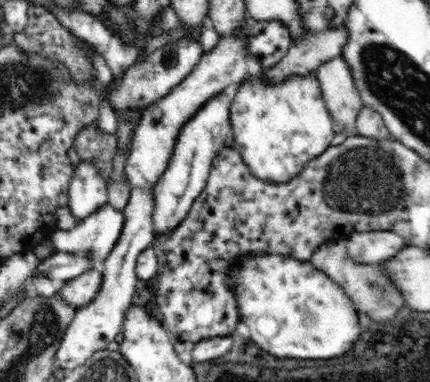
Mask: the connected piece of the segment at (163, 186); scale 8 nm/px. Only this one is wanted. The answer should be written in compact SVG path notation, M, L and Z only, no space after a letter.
M227 91L214 95L180 130L168 169L155 185L152 212L154 236L173 231L184 220L196 197L206 187L212 161L226 147L224 140L230 134L232 102L231 93Z

